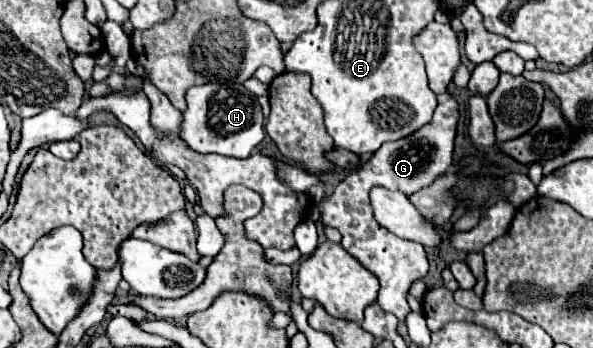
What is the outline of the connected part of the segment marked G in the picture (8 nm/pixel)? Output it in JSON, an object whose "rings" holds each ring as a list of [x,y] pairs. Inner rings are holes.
{"rings":[[[448,92],[438,95],[437,101],[438,105],[430,123],[422,125],[404,139],[384,143],[376,153],[370,155],[366,163],[362,163],[354,173],[350,173],[330,197],[324,197],[320,201],[322,225],[338,229],[342,233],[342,247],[380,279],[380,293],[376,303],[382,305],[384,311],[394,313],[400,321],[406,319],[406,293],[416,279],[422,279],[426,275],[428,259],[420,243],[398,239],[374,219],[374,211],[370,205],[370,189],[386,187],[390,191],[400,191],[410,197],[412,193],[428,187],[438,175],[446,173],[446,169],[452,165],[454,137],[460,111],[456,100]]]}

